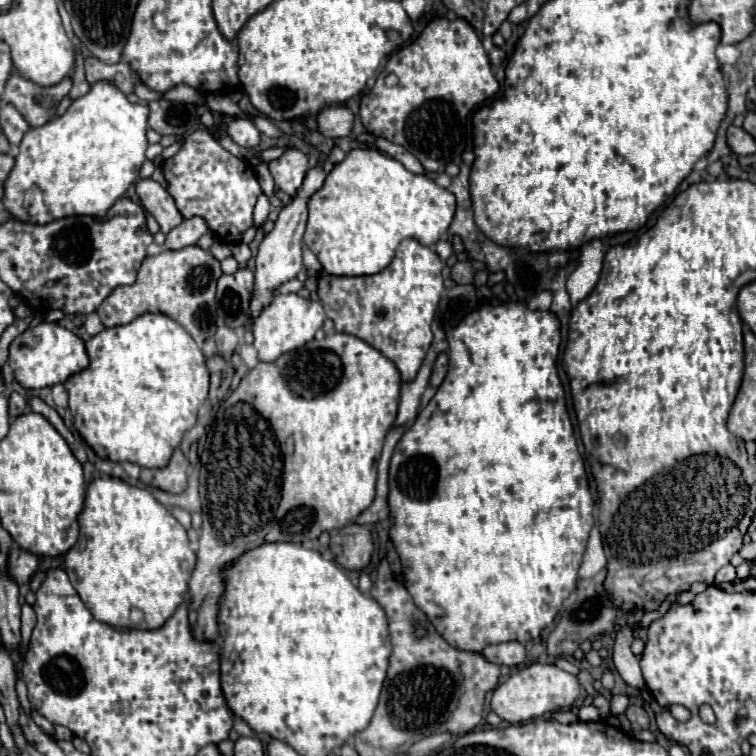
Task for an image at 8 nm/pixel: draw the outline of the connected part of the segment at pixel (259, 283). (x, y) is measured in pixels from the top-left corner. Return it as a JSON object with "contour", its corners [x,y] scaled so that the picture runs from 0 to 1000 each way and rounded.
{"contour":[[[426,217],[410,222],[402,233],[402,243],[397,246],[397,254],[392,254],[392,259],[370,275],[368,291],[362,294],[362,302],[357,310],[349,312],[341,336],[339,336],[339,357],[336,357],[336,368],[339,368],[339,384],[336,384],[336,394],[331,399],[331,415],[341,418],[344,410],[357,402],[365,381],[370,376],[376,376],[384,368],[392,368],[392,362],[399,357],[399,310],[405,302],[405,288],[407,288],[407,265],[415,254],[421,254],[429,243],[431,235],[431,222]]]}

